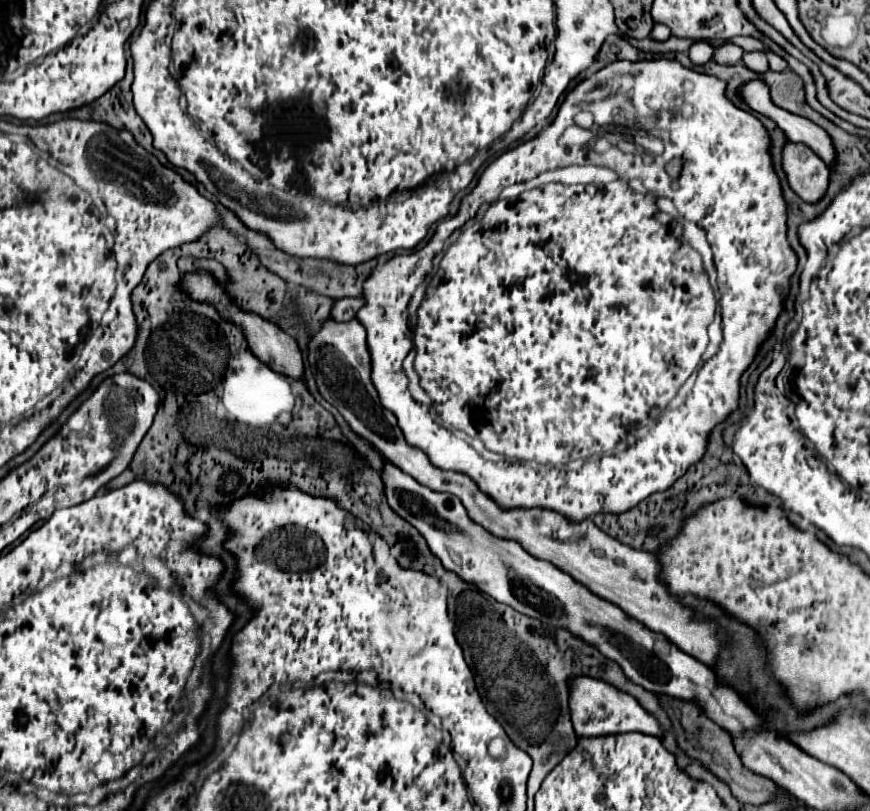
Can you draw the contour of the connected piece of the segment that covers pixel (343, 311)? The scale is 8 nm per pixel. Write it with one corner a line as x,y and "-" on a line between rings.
342,297
336,299
332,305
332,319
336,321
350,321
354,319
356,311
364,305
364,301
360,297

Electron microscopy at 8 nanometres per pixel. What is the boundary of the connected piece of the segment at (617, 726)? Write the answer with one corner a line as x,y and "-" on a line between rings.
574,677
574,681
570,681
570,717
578,737
598,737
606,733
610,735
628,731
638,731
656,737
662,735
658,721
648,711
644,711
632,695
608,685
606,681
592,677

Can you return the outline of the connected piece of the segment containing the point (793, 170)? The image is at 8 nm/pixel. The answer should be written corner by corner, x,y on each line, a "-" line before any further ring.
786,143
782,165
792,191
806,203
820,201
828,189
828,169
814,151
802,143

